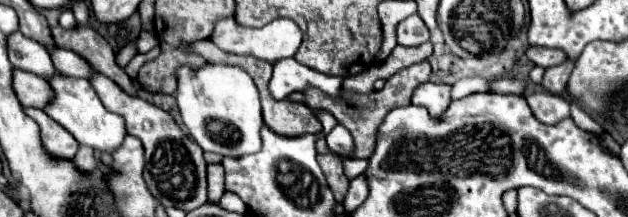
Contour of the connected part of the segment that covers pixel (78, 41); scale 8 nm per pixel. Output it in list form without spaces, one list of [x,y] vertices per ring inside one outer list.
[[[78,25],[74,31],[54,27],[52,37],[60,49],[72,49],[76,55],[86,59],[96,71],[102,71],[118,87],[122,87],[122,91],[126,91],[128,95],[136,95],[136,87],[132,79],[116,63],[116,53],[98,31],[94,31],[92,27],[82,27],[82,25]]]

